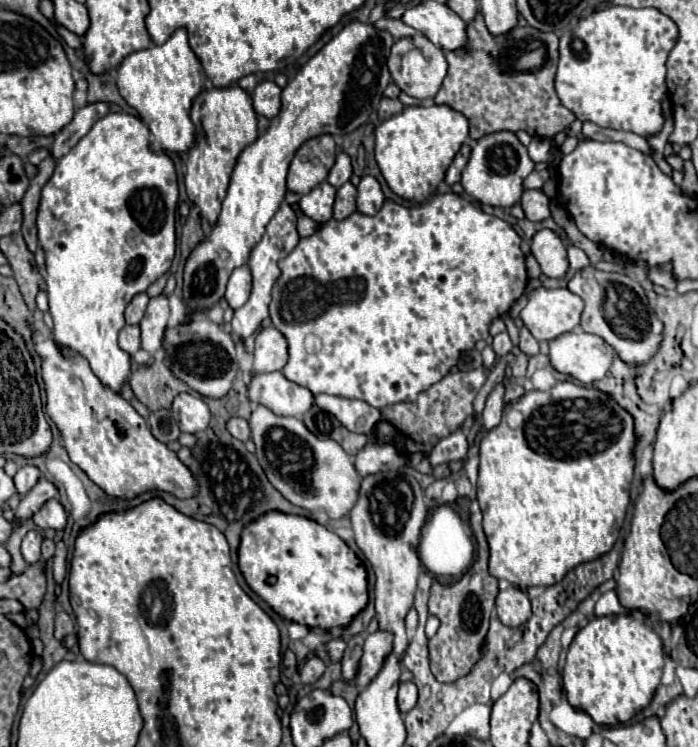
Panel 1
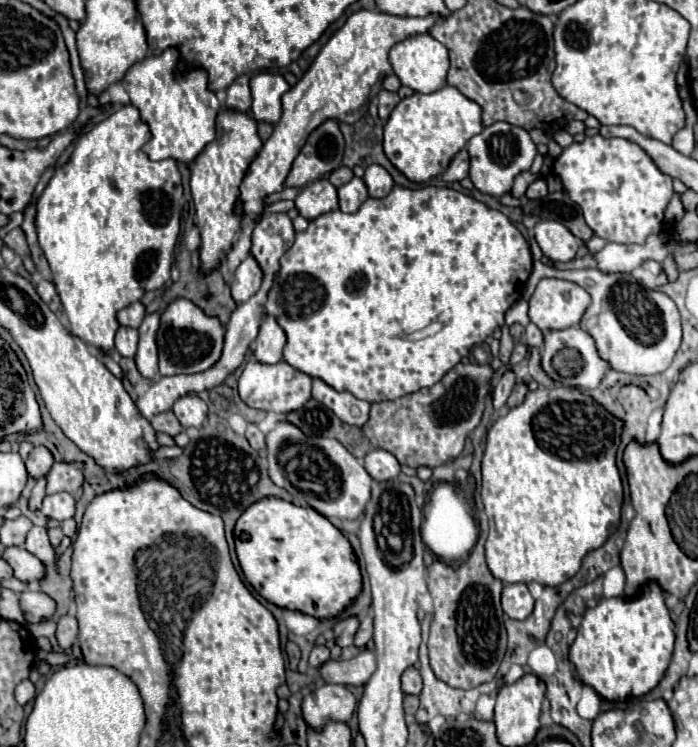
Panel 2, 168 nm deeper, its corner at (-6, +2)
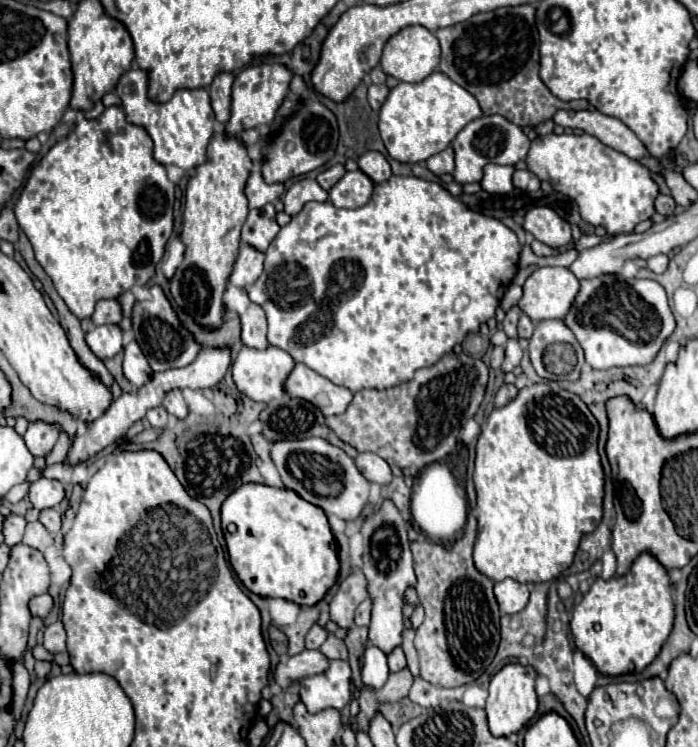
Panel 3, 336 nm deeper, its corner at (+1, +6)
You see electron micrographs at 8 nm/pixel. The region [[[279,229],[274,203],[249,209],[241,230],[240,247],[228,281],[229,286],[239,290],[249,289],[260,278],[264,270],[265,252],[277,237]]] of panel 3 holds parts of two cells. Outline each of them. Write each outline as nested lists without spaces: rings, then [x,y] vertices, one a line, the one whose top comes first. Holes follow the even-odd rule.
[[[274,203],[265,204],[262,208],[249,209],[241,230],[240,241],[247,242],[265,253],[271,241],[277,237],[279,229]]]
[[[240,241],[237,260],[233,265],[228,285],[239,290],[249,289],[264,270],[265,253]]]

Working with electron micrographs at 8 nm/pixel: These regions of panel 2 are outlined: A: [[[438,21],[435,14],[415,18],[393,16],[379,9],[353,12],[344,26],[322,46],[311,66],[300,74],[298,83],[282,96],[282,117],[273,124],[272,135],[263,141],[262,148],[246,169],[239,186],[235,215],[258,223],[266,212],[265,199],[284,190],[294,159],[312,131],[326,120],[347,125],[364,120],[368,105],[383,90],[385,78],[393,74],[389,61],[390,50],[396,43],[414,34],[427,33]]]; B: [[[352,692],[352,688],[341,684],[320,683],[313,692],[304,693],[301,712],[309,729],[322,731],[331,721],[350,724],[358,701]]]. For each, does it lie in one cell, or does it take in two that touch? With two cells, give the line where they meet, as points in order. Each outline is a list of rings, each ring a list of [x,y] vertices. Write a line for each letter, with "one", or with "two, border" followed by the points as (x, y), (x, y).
A: one
B: one

